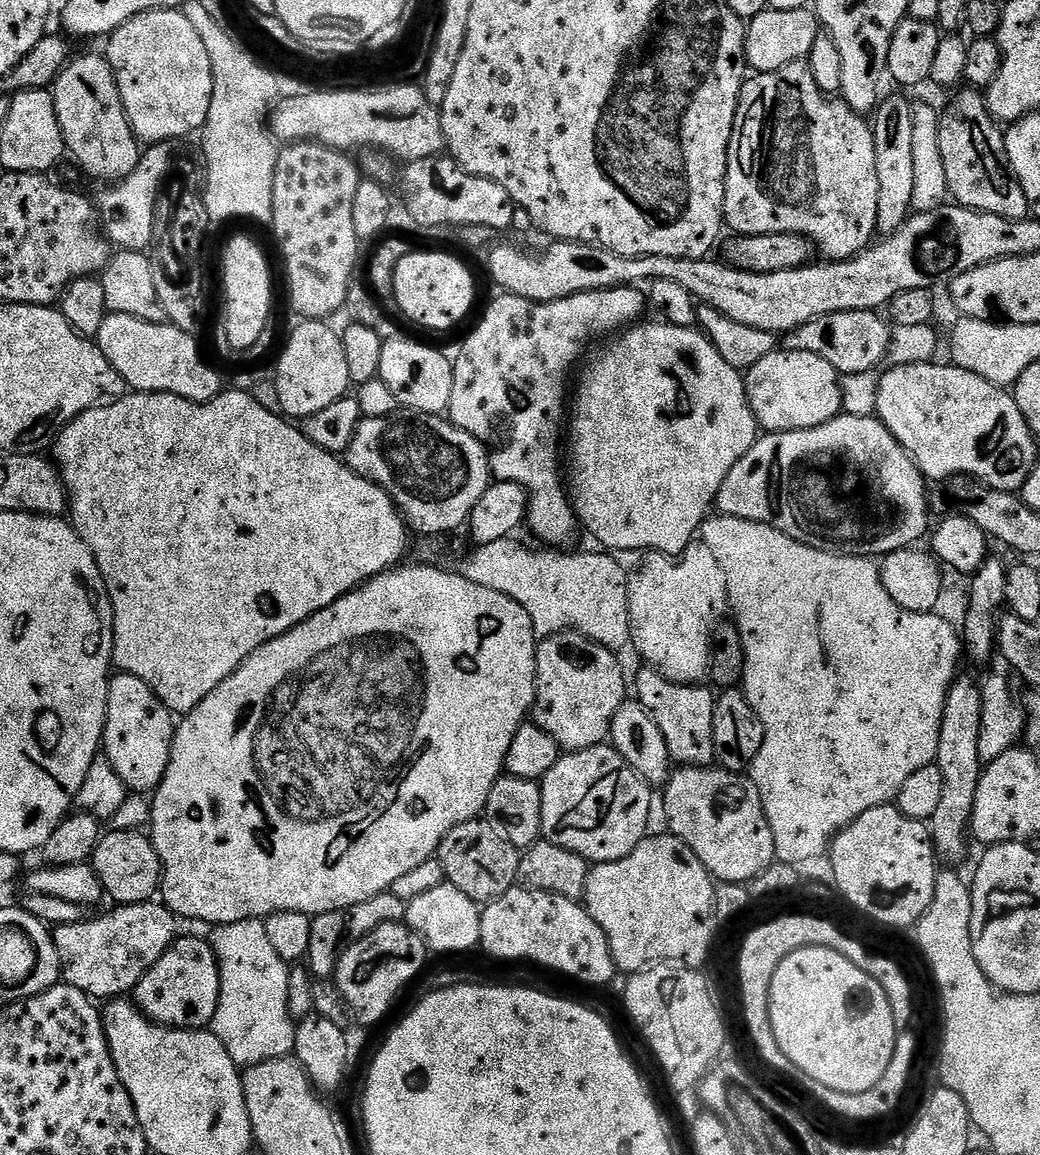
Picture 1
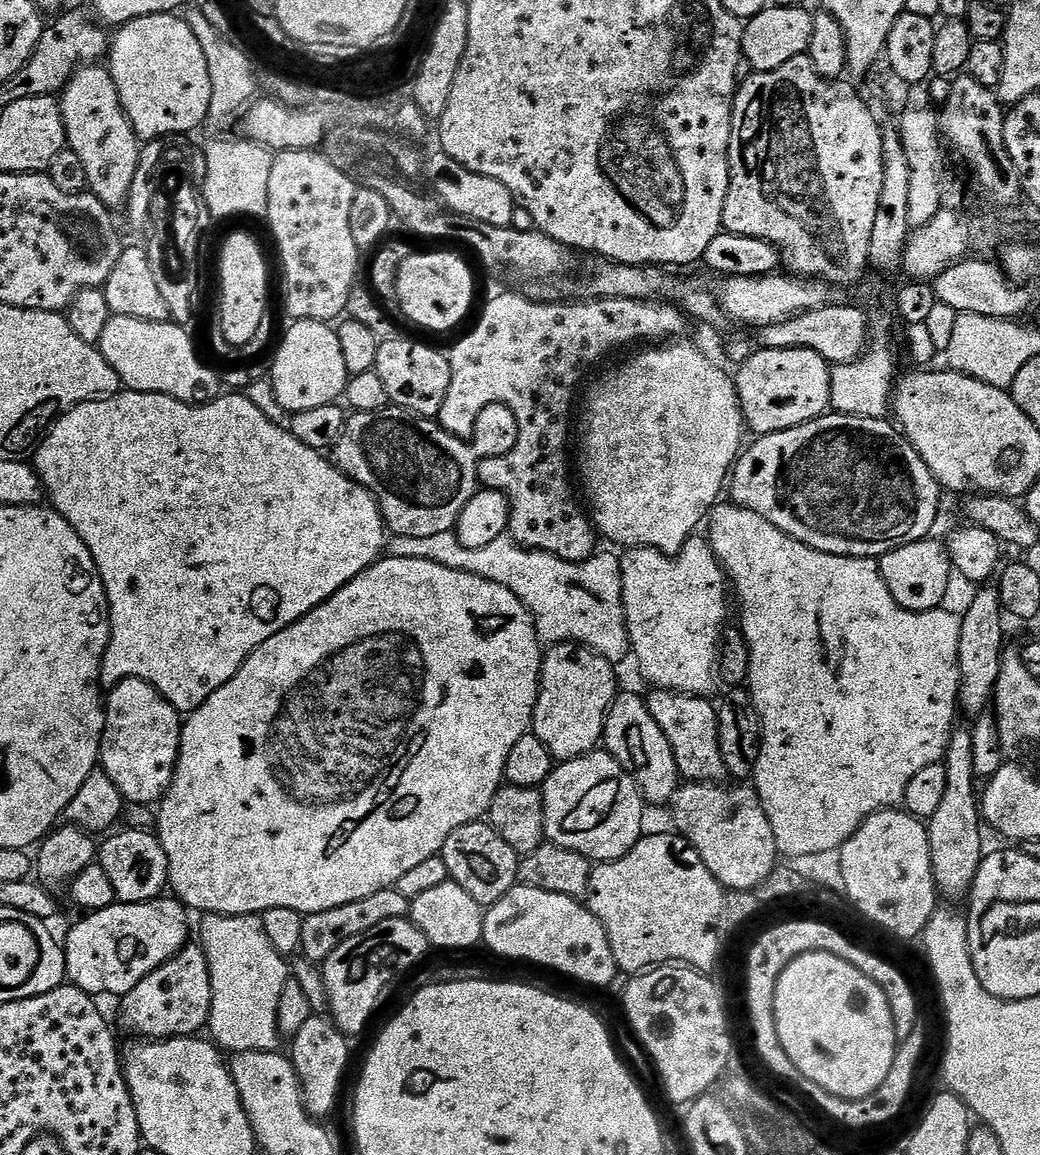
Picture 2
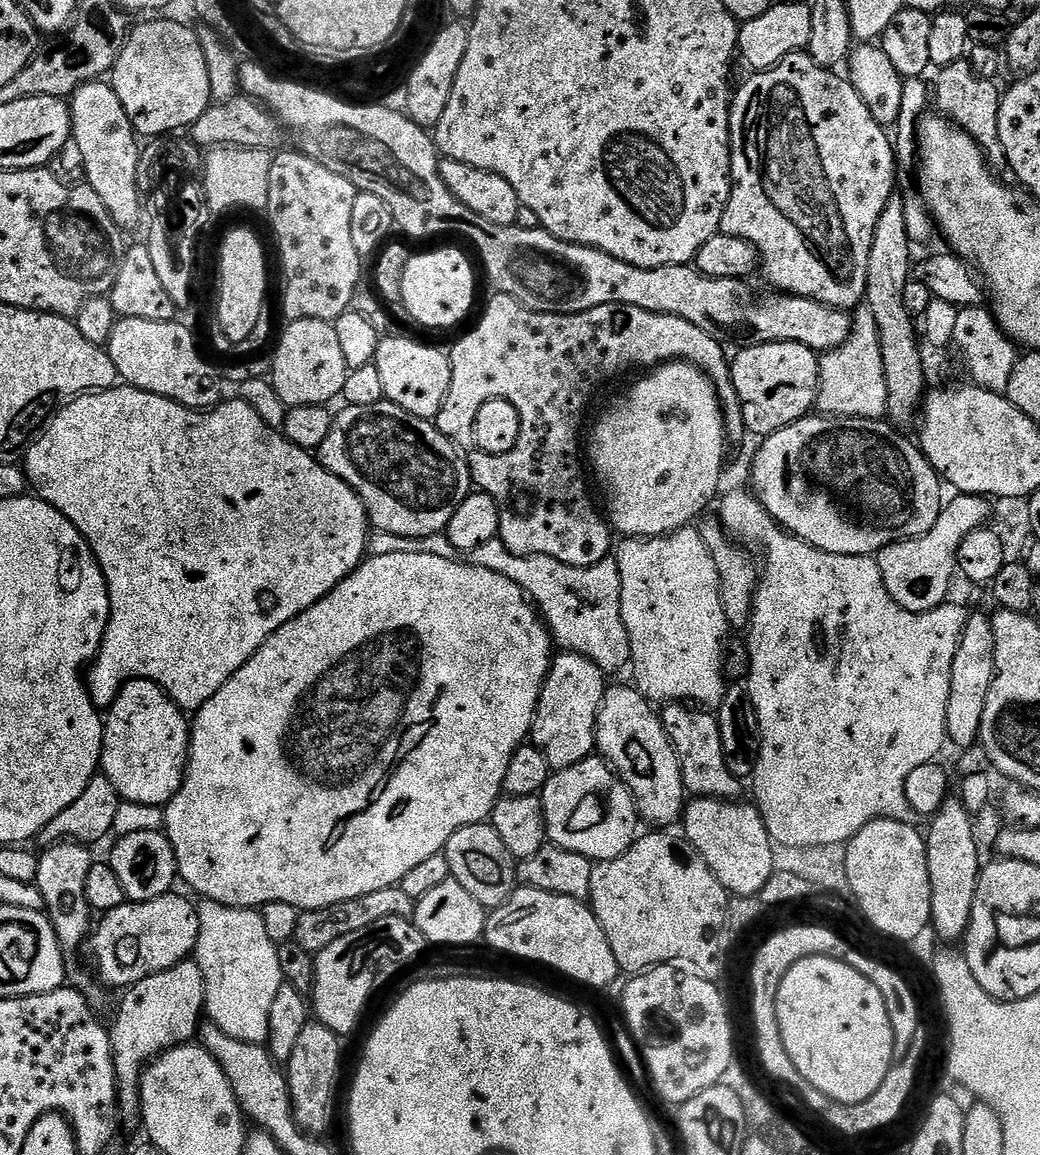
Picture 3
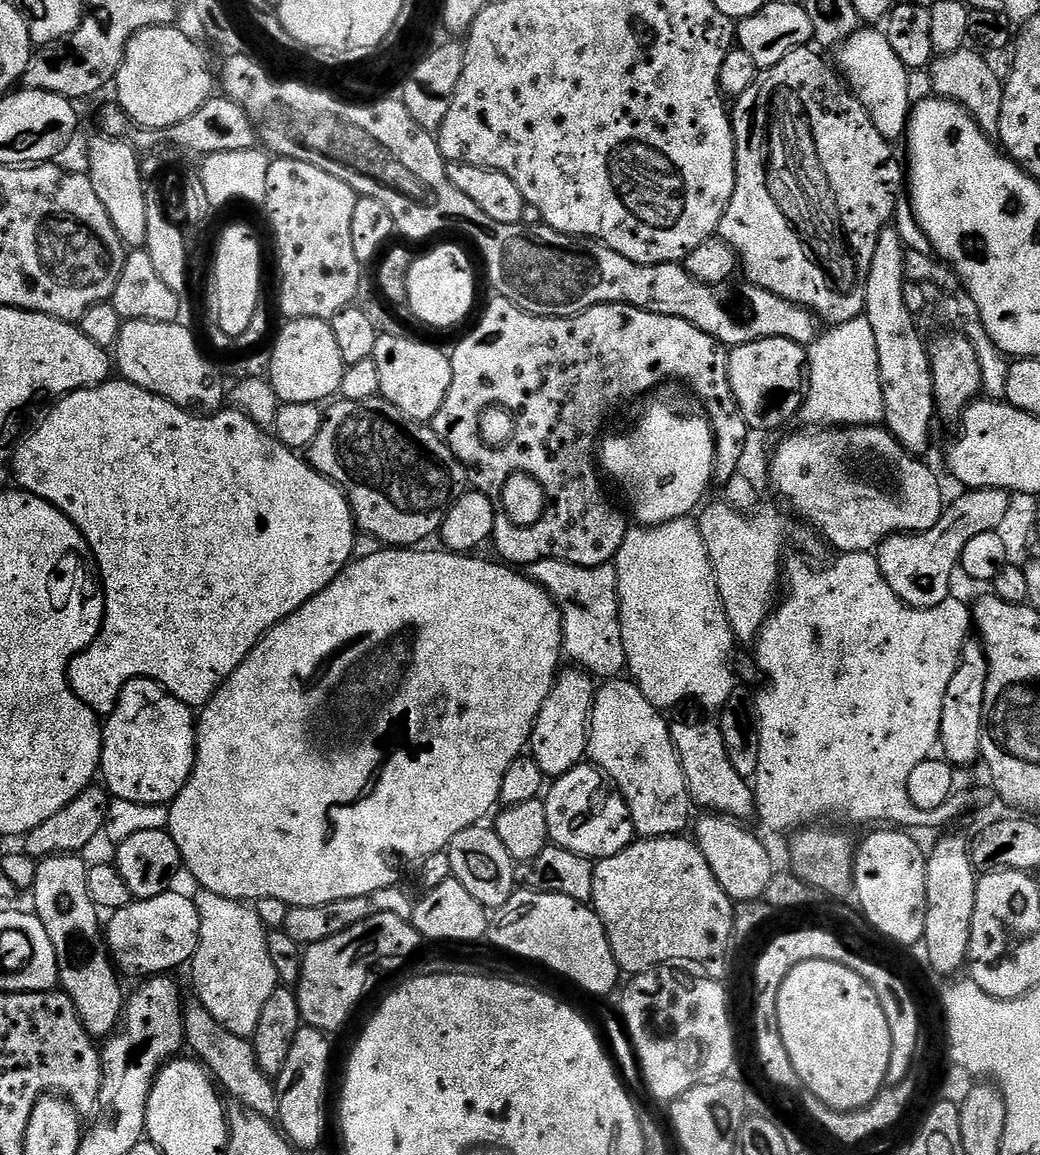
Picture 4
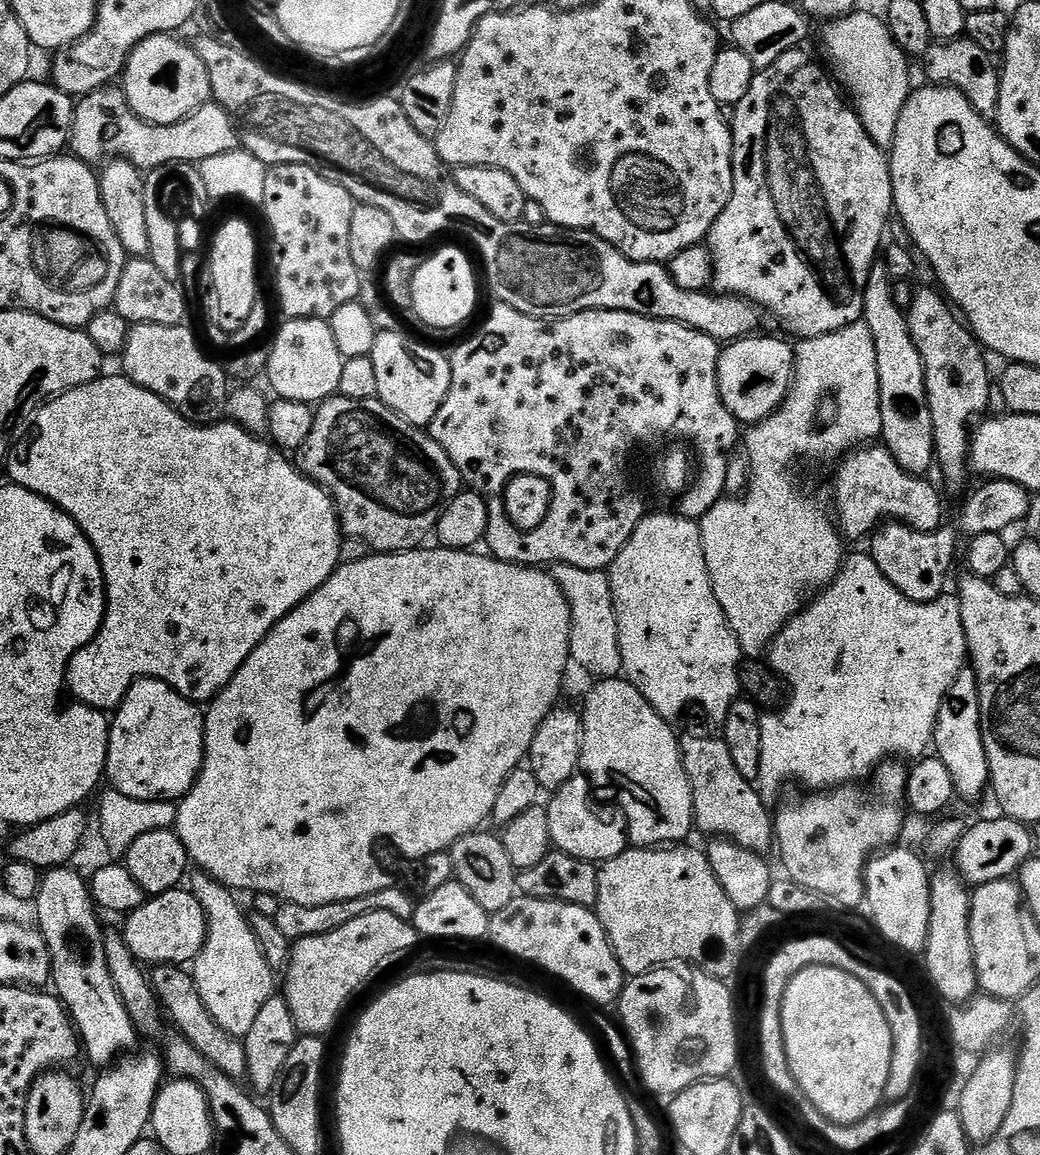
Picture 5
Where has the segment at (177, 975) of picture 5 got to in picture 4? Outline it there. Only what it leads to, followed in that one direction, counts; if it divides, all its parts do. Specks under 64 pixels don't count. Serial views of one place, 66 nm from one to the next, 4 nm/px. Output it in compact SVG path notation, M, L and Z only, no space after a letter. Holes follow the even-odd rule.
M192 998L184 1004L184 1043L187 1051L208 1069L213 1080L225 1093L232 1095L231 1099L269 1118L276 1116L276 1086L262 1070L256 1061L251 1039L230 1034L206 1010L200 1001Z

